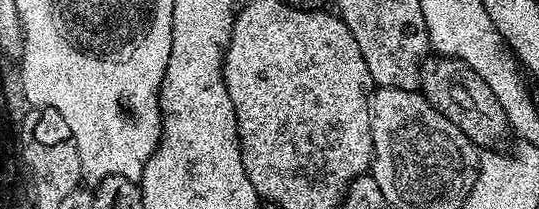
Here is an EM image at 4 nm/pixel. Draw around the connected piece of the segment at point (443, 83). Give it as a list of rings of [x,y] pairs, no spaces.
[[[441,55],[427,56],[422,63],[420,92],[432,108],[444,115],[444,119],[456,123],[475,147],[501,146],[498,144],[508,134],[510,124],[504,115],[504,107],[500,107],[500,99],[492,95],[492,87],[488,87],[488,83],[484,83],[484,79],[463,61]]]

